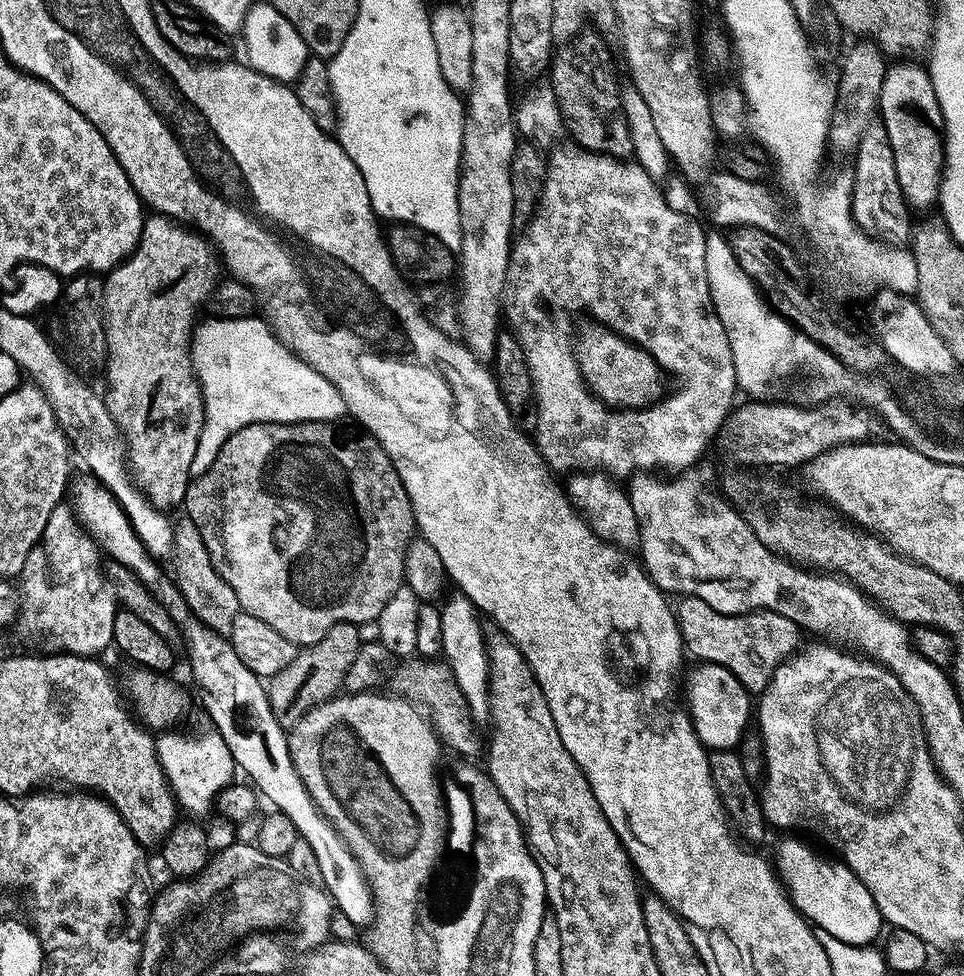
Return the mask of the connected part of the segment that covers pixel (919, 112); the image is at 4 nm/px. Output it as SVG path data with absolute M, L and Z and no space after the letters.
M892 62L889 68L883 69L884 81L882 82L880 104L879 104L879 115L883 120L890 138L890 146L894 152L894 167L897 170L898 183L901 187L901 192L904 195L905 202L909 209L916 210L916 208L928 208L937 203L940 198L940 182L944 178L944 115L942 110L938 106L938 94L934 94L934 82L928 77L927 67L921 66L920 68L916 65L916 62Z

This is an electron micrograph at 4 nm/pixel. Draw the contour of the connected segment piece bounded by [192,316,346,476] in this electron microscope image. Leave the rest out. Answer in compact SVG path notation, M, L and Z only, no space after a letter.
M247 316L246 318L219 318L220 320L212 320L209 324L204 323L197 329L197 334L192 341L192 361L196 367L196 376L200 380L200 389L204 395L204 425L202 426L202 434L198 438L198 450L194 450L194 462L192 463L193 476L201 476L206 470L210 470L210 466L214 462L214 458L218 458L218 450L222 450L222 446L226 442L226 438L230 438L230 434L234 434L238 430L242 430L251 424L297 424L299 420L340 420L345 415L346 409L342 394L338 394L338 390L327 380L325 376L320 374L312 365L307 364L301 359L291 347L279 335L278 337L272 333L273 325L266 321L260 320L256 316Z

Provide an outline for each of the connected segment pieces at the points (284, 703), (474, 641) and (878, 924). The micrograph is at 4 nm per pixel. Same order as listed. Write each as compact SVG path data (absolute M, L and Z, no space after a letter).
M339 624L330 626L330 630L326 630L326 635L318 638L318 642L303 645L297 651L294 662L278 670L278 674L274 674L266 684L268 701L278 722L285 726L297 724L313 706L337 695L343 689L346 670L350 670L361 643L357 625Z
M459 590L452 591L453 593L447 598L446 602L441 603L440 617L442 618L442 642L441 648L443 657L447 660L454 680L465 696L465 702L468 704L468 709L472 713L472 718L476 722L480 722L484 716L489 715L488 710L488 676L489 662L487 652L486 632L483 632L480 624L480 614L476 611L473 603L466 598L464 592Z
M794 838L784 841L778 852L780 856L778 862L776 861L777 873L792 899L792 904L803 913L809 923L848 945L867 947L876 942L880 930L883 931L884 928L881 912L864 883L856 888L861 880L852 880L854 872L843 861L836 860L834 863Z

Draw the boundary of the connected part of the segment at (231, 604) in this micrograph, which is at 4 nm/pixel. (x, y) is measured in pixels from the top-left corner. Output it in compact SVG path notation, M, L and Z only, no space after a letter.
M187 518L181 519L181 524L177 523L174 528L174 556L176 560L176 568L178 572L174 574L177 580L180 592L184 596L184 600L188 603L188 608L193 616L196 616L210 630L227 634L232 631L232 623L240 610L240 603L234 594L234 590L230 590L230 586L222 578L222 574L218 574L218 570L214 570L214 562L210 562L210 554L206 550L206 542L202 540L202 534L198 530L198 526L194 521Z

